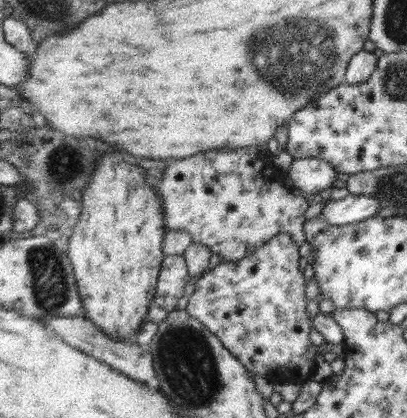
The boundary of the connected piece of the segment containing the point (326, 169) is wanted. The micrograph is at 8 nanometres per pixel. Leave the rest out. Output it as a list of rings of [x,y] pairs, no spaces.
[[[305,157],[293,158],[288,172],[283,174],[283,177],[292,180],[296,192],[314,199],[319,191],[332,187],[335,175],[336,172],[328,162],[317,157]]]

